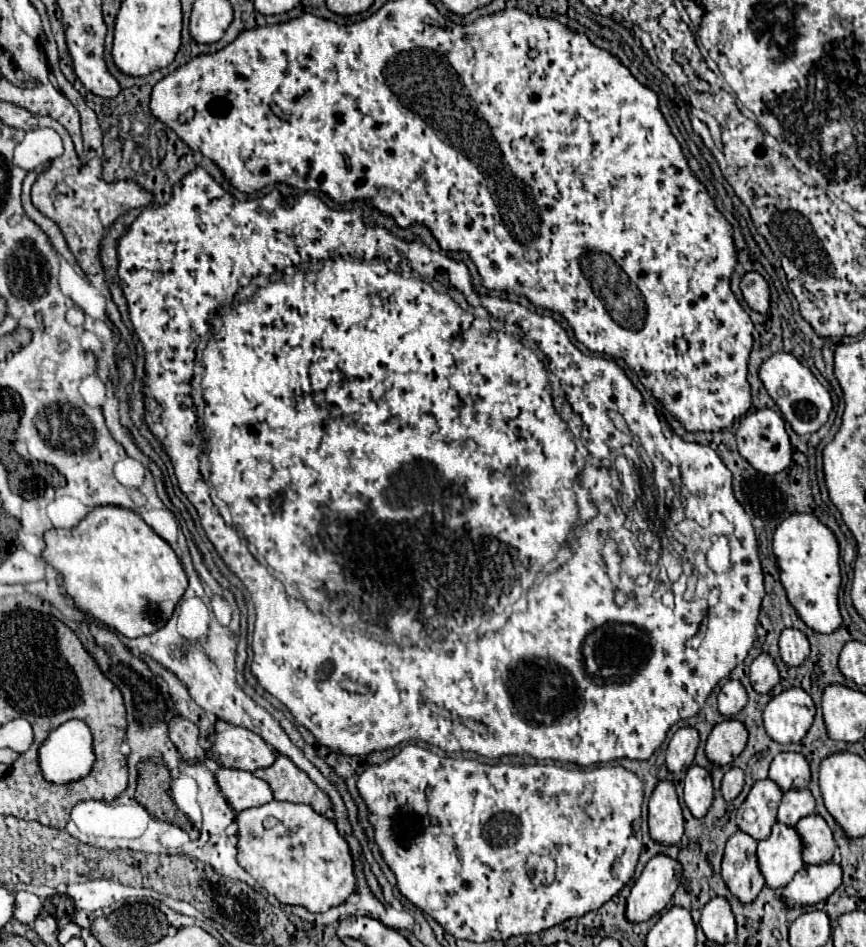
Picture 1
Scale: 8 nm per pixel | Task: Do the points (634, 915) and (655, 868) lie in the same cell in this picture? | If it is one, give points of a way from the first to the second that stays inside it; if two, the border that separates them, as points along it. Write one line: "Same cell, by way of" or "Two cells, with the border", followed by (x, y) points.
Same cell, by way of (654, 892)

